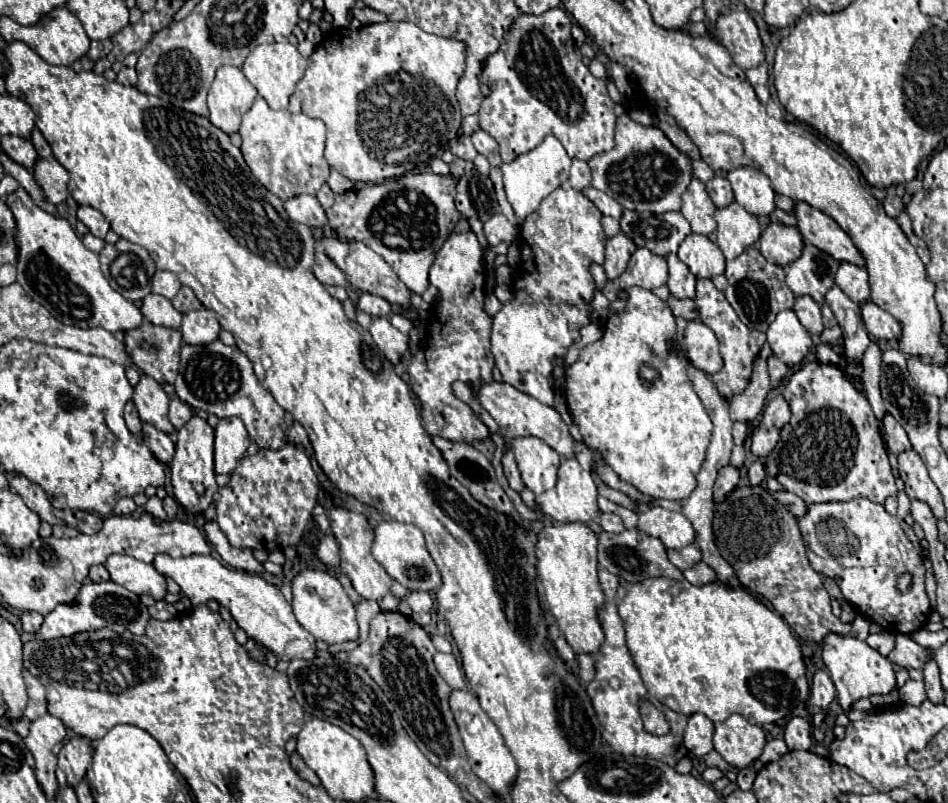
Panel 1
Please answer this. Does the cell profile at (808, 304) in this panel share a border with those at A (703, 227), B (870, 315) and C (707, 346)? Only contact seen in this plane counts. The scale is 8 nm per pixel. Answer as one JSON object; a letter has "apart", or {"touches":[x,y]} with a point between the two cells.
{"A":"apart","B":"apart","C":"apart"}

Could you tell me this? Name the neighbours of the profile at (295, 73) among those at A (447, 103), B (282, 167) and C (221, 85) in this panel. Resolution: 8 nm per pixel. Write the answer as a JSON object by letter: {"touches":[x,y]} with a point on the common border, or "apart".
{"A":{"touches":[302,76]},"B":{"touches":[269,105]},"C":{"touches":[249,81]}}

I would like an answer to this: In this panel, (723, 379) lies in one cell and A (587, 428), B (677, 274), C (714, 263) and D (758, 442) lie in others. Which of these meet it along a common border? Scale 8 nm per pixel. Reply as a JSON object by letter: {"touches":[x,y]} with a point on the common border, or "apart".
{"A":{"touches":[670,309]},"B":{"touches":[687,298]},"C":{"touches":[704,278]},"D":"apart"}

